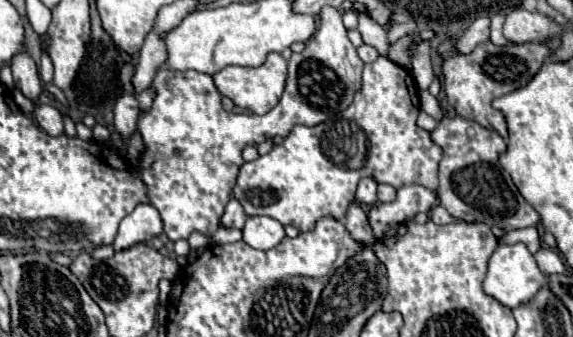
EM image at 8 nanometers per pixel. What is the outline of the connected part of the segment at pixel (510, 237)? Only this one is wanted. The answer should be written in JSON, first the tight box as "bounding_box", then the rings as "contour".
{"bounding_box":[499,228,541,254],"contour":[[[521,228],[521,230],[511,230],[507,232],[499,242],[505,244],[517,244],[523,242],[531,254],[535,254],[537,250],[541,250],[541,238],[537,234],[537,228]]]}

